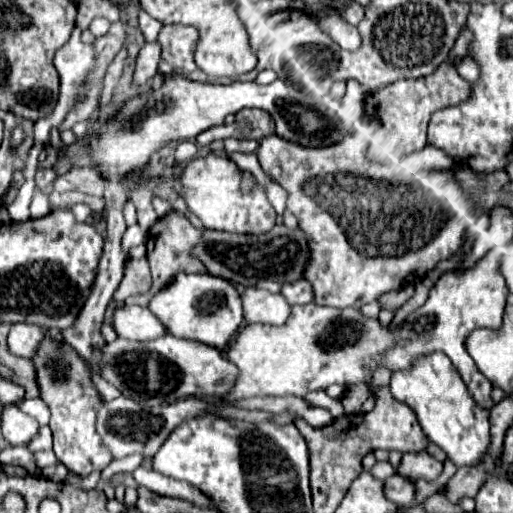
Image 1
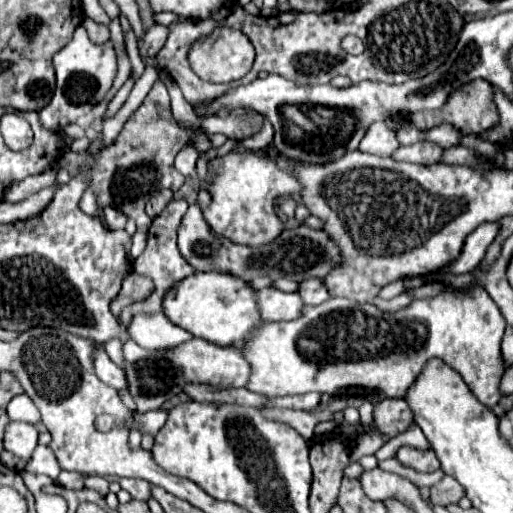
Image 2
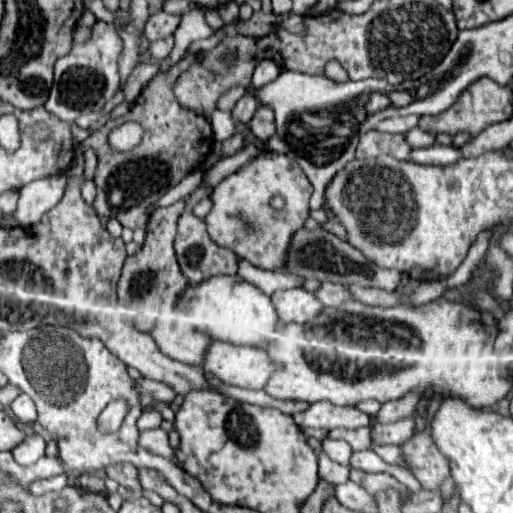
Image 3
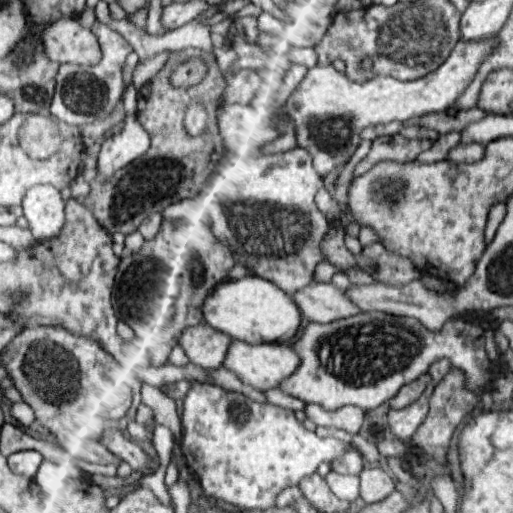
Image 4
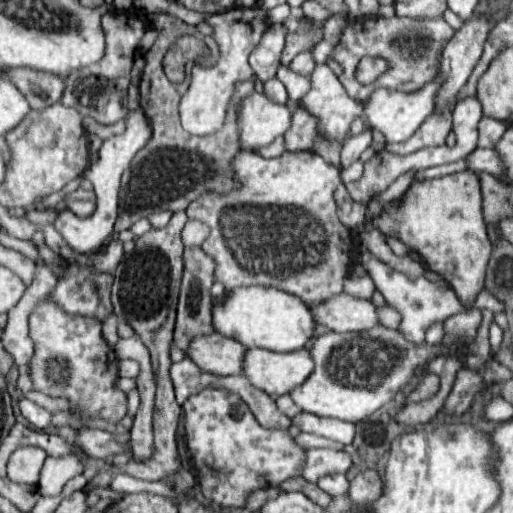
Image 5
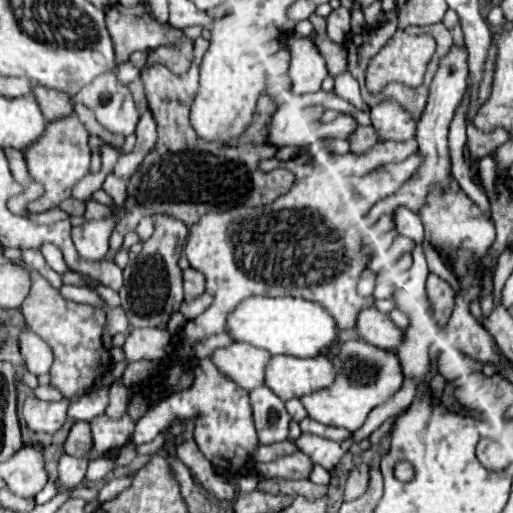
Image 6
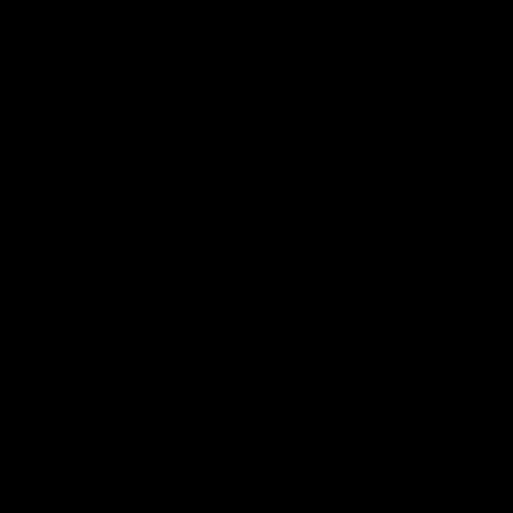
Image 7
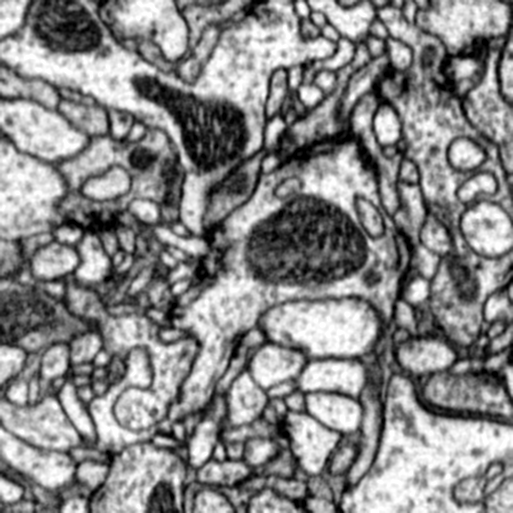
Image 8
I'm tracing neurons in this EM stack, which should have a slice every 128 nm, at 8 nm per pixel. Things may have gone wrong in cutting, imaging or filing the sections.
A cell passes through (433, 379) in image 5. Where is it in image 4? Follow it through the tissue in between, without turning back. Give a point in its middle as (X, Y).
(411, 392)

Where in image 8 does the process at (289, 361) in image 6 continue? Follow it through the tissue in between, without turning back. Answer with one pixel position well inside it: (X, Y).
(349, 377)

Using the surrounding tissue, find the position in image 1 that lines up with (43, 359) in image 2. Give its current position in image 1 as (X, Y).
(46, 361)

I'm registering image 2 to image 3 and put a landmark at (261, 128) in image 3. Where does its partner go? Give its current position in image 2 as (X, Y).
(265, 128)

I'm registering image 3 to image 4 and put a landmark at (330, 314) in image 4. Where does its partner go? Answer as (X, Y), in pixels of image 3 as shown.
(323, 319)

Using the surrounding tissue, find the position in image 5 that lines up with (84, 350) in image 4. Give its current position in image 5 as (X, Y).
(87, 345)

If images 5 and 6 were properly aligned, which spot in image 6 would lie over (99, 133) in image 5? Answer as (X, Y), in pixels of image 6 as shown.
(101, 137)

